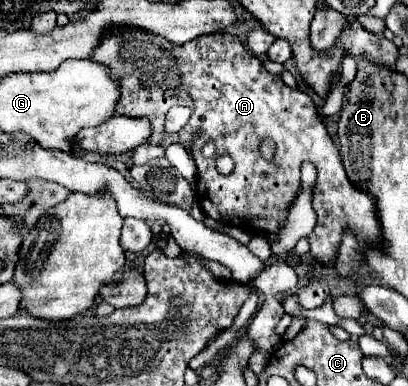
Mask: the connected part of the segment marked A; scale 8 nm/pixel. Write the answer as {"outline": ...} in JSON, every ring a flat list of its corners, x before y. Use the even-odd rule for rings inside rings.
{"outline":[[117,26,101,36,99,44,93,48,91,60,107,66,111,78,119,86,121,96,115,104,115,114,147,118,151,122,153,132,147,144,163,148,181,144,191,150,199,170,195,194,207,216,239,226,251,236,277,234,285,226,289,210,301,194,301,164,311,162,317,168,317,180,311,190,317,226,307,236,311,256,325,266,335,266,347,230,353,232,363,254,381,248,383,228,377,200,349,182,339,150,325,130,313,100,299,88,289,88,281,76,269,74,261,60,253,56,237,36,217,32,177,46,153,32],[171,106,189,106,193,114,177,134,165,136,163,122],[197,130,201,130,201,136,193,140],[263,140,275,142,277,154,273,160,259,154],[205,142,215,144,215,154,211,158,201,154],[225,154,235,162,231,174,221,174,215,164,217,158]]}

